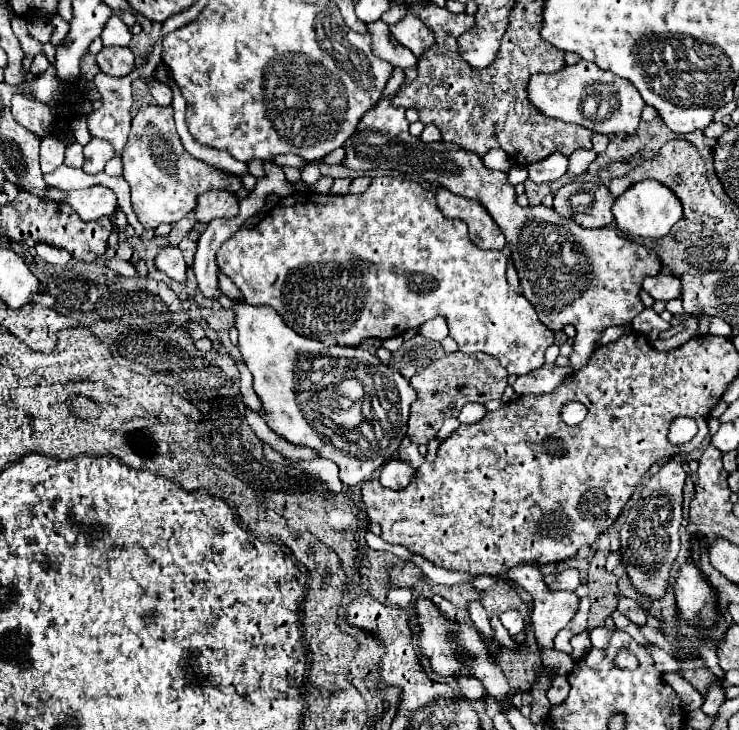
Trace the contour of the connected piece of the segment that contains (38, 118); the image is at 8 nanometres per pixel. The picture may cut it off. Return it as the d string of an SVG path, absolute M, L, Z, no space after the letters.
M13 95L11 103L13 117L19 125L23 125L39 137L47 137L47 127L51 127L51 119L55 119L55 113L49 105L27 95Z

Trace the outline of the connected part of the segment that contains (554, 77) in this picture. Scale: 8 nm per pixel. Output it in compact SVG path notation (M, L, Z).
M579 61L571 67L563 67L555 73L531 75L527 83L529 103L551 119L563 123L575 123L603 135L633 135L637 131L641 111L645 107L639 91L619 75L599 69L595 63Z

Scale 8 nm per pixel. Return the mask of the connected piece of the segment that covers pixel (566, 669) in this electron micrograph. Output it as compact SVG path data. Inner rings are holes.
M555 647L541 649L541 661L545 661L545 665L551 665L557 675L569 675L573 669L573 659L569 657L569 653L557 651Z

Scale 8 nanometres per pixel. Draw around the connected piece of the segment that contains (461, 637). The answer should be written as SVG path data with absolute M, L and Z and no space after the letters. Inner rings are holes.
M423 597L417 599L415 611L417 611L417 619L419 619L421 629L423 629L419 633L419 647L421 647L421 653L431 661L433 669L441 675L457 675L457 677L459 675L475 675L475 677L479 677L485 685L485 695L497 697L501 703L501 711L503 711L509 703L507 697L511 695L511 689L509 689L507 679L501 673L497 661L491 659L483 637L469 625L445 621L443 615L439 613L439 609Z

